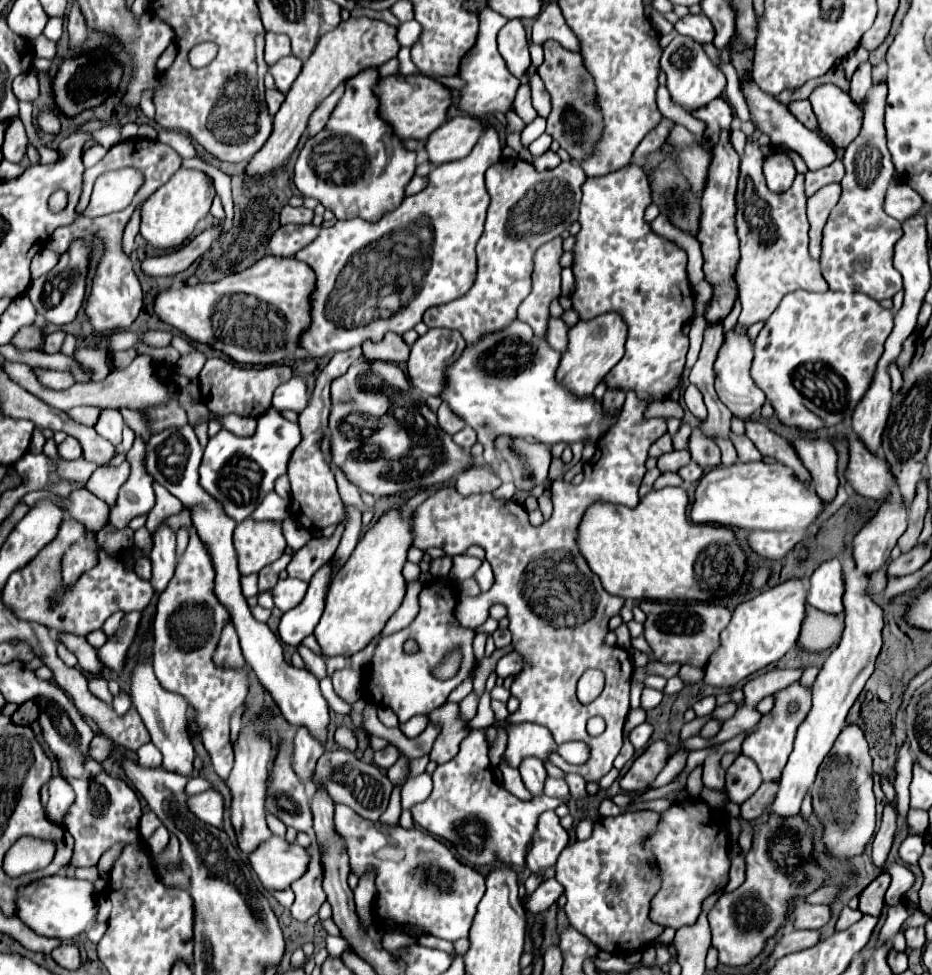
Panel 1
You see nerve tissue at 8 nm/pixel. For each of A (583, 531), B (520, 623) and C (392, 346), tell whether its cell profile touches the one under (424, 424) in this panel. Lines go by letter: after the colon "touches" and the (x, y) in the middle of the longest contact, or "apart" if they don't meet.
A: apart
B: touches (445, 484)
C: touches (380, 360)

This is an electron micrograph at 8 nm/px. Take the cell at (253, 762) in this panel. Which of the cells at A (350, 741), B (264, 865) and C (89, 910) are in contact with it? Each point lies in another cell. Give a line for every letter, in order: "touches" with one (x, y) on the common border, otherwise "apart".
A: apart
B: touches (259, 845)
C: apart

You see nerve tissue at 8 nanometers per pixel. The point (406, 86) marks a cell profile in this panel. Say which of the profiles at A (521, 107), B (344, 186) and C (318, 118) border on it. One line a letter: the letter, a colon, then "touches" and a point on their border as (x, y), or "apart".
A: apart
B: touches (380, 116)
C: apart

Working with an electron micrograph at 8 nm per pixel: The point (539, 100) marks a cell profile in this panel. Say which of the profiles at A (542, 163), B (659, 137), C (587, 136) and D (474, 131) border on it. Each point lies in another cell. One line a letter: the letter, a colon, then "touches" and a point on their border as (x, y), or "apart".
A: apart
B: apart
C: touches (546, 91)
D: apart

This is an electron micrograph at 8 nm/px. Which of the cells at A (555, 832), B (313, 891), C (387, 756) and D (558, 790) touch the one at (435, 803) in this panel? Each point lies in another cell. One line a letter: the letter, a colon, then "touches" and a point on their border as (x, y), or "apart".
A: touches (536, 823)
B: apart
C: apart
D: touches (553, 797)

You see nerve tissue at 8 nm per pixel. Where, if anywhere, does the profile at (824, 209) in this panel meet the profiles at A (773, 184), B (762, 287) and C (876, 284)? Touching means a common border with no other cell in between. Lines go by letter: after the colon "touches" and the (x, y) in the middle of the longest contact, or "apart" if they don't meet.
A: apart
B: touches (807, 232)
C: touches (828, 218)

